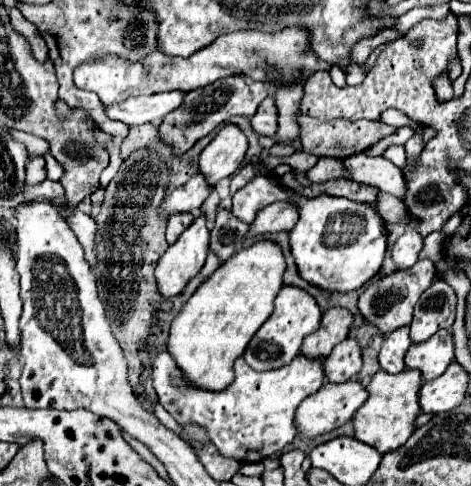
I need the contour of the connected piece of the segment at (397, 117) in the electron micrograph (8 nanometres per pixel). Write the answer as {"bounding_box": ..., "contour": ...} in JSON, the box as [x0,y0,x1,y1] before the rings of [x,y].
{"bounding_box":[380,110,420,134],"contour":[[[386,110],[384,112],[384,116],[380,118],[384,124],[390,124],[390,126],[394,126],[394,128],[402,128],[402,126],[410,126],[416,134],[418,134],[418,130],[420,129],[420,124],[414,122],[406,116],[406,114],[402,114],[402,112],[398,112],[398,110]]]}

